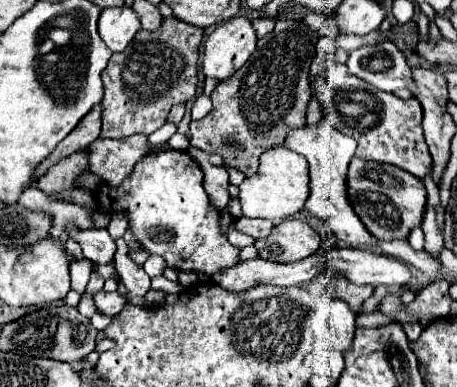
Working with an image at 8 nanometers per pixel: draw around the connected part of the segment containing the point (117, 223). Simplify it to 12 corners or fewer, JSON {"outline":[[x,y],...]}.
{"outline":[[112,213],[110,235],[118,239],[128,229],[128,215]]}

